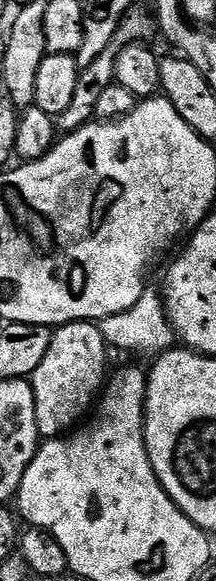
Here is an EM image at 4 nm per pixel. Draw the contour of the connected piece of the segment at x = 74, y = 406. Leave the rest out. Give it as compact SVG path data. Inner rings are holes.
M76 320L53 329L44 362L36 366L32 377L39 437L57 438L69 433L77 425L74 423L95 407L96 397L108 379L106 352L108 345L97 323Z

